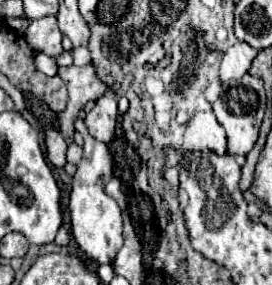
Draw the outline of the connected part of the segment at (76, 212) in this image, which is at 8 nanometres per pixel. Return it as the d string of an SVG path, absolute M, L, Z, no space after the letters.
M82 119L76 121L76 131L84 137L84 157L78 163L78 171L72 181L70 213L72 213L72 235L78 247L96 263L112 263L122 247L122 213L118 203L104 193L104 187L114 175L114 161L108 145L96 141Z

